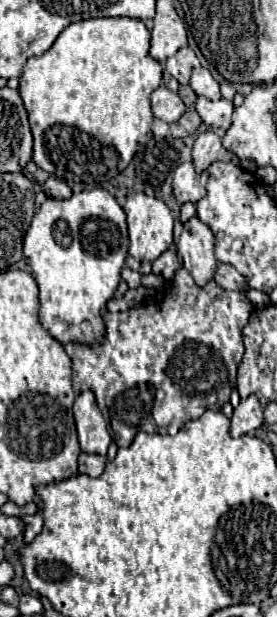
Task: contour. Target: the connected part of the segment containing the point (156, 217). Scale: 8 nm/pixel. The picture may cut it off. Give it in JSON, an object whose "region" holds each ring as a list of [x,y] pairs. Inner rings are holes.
{"region":[[[135,192],[127,196],[127,204],[123,206],[127,214],[127,224],[129,224],[129,254],[139,260],[139,262],[153,262],[157,260],[171,244],[173,244],[173,214],[165,206],[163,200],[155,196],[147,196],[143,192]]]}

